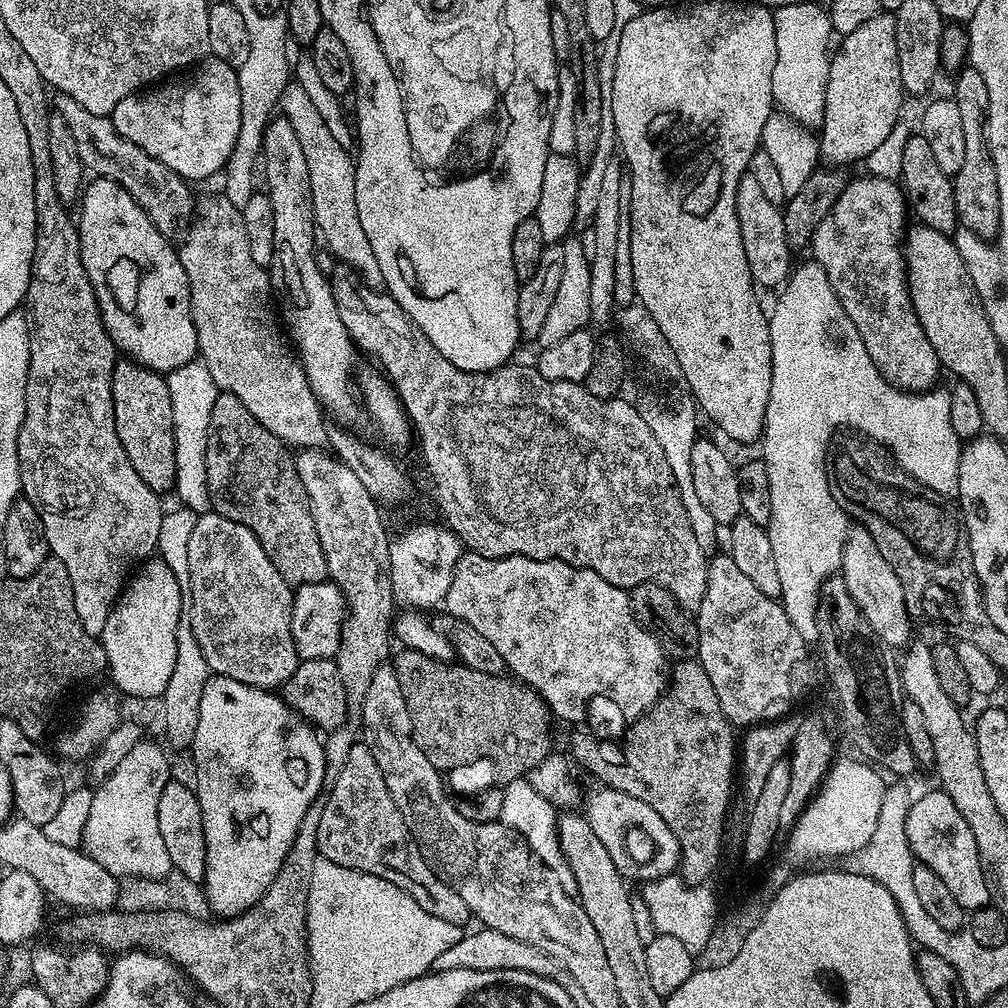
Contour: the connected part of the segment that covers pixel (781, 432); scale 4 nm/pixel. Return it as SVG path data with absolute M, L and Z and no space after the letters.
M814 262L807 263L802 265L801 268L800 265L793 267L786 283L779 289L778 295L780 297L777 298L772 312L770 308L770 315L768 316L770 346L772 347L772 377L770 378L770 398L768 399L766 418L764 419L762 459L766 470L769 472L770 501L773 507L767 526L768 537L770 538L770 546L774 546L774 562L778 566L778 579L782 581L782 590L778 599L786 610L786 618L790 618L790 622L794 622L794 630L798 630L798 634L802 634L805 645L812 646L820 639L818 618L816 617L820 587L828 581L829 576L839 569L842 550L844 549L844 539L847 538L850 527L849 521L842 518L840 506L832 496L832 485L828 479L826 453L833 443L832 435L839 428L848 428L844 430L851 430L853 433L867 439L875 440L878 444L883 444L888 449L892 459L905 472L910 473L918 483L930 490L934 490L940 496L949 498L955 497L958 490L958 462L960 461L960 453L962 451L962 441L954 434L954 426L950 426L950 394L948 391L943 387L940 389L940 386L936 386L926 392L906 392L894 387L886 378L882 378L878 366L874 366L870 354L866 354L866 346L862 342L858 330L850 322L848 315L842 310L842 306L834 294L834 286L830 286L830 278L826 278L826 270L822 270L822 266L818 266Z

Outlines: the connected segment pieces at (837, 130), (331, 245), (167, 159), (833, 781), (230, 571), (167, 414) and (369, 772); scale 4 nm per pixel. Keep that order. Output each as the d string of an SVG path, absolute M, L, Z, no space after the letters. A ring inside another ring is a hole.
M882 10L874 18L870 18L870 22L858 26L858 30L854 30L839 42L840 49L837 52L835 49L828 66L824 123L818 129L819 159L828 166L849 166L855 160L864 160L867 156L874 155L887 142L888 135L895 130L900 107L906 101L902 74L898 70L895 15Z
M289 82L284 87L278 112L287 118L290 126L294 126L294 135L302 146L302 154L306 154L316 232L322 237L323 247L331 252L339 263L347 264L356 275L361 276L366 286L383 289L384 279L382 269L378 266L378 258L362 230L362 222L358 222L358 202L354 198L356 162L353 153L334 140L325 119L318 114L317 107L300 84Z
M205 58L184 75L176 78L181 80L174 81L169 88L156 86L143 94L122 98L114 106L110 119L122 138L134 142L134 146L142 146L150 158L162 162L162 166L174 170L182 179L208 180L215 172L223 173L238 138L236 72L226 62Z
M840 758L832 764L818 793L790 829L788 849L782 854L786 863L812 858L846 858L860 850L877 829L886 787L883 775L861 759ZM808 824L816 824L816 828L808 828Z
M211 510L196 517L194 531L190 533L189 561L190 586L187 591L190 593L190 603L186 615L208 663L209 673L234 678L234 682L246 682L246 686L279 689L301 662L290 630L293 585L278 574L274 562L266 558L262 542L258 542L258 538L254 538L246 526L230 522L230 518L222 518L222 514Z
M120 358L112 371L112 397L118 442L122 442L126 458L130 458L130 466L150 490L171 493L176 487L176 431L167 379L134 360Z
M357 742L352 747L333 780L336 781L333 784L331 781L322 818L318 822L316 846L319 855L330 862L338 862L338 866L386 878L386 882L394 882L394 886L410 894L426 914L446 922L467 925L470 913L466 902L462 902L460 895L424 861L398 806L394 806L390 798L390 790L386 790L386 778L382 778L382 770L378 770L378 762L374 762L374 754L370 754L367 744Z

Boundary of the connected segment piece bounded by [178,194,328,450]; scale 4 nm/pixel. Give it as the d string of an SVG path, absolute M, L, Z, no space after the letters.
M216 194L216 196L210 197L201 208L199 205L198 216L201 216L201 220L198 221L199 219L197 219L183 233L183 236L185 235L184 241L178 244L178 251L182 266L186 270L188 285L190 286L190 310L192 311L192 321L196 327L196 347L198 349L199 359L203 360L205 366L210 370L210 375L213 376L217 389L220 392L234 394L234 398L238 398L238 402L242 402L242 406L246 406L246 410L250 410L250 414L254 414L254 418L258 418L258 422L262 422L262 426L266 426L266 430L270 430L270 434L278 437L283 444L289 445L296 450L324 448L328 443L325 411L322 409L320 401L317 399L315 392L313 392L310 386L310 382L306 378L304 368L300 364L297 353L290 347L289 341L282 331L282 324L278 319L278 312L274 307L274 296L272 293L272 281L270 279L269 269L258 266L258 262L254 262L254 257L250 254L250 241L246 238L246 222L242 222L242 214L240 213L238 205L227 200L222 194Z

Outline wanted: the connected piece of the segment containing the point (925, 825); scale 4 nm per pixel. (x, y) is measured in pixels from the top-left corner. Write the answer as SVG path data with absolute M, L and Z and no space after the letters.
M942 790L928 792L925 796L917 795L910 806L910 814L906 814L906 838L910 842L913 857L919 863L930 866L946 887L954 893L954 898L965 910L989 907L986 878L982 870L982 862L978 858L978 845L974 842L974 834L970 834L970 826L966 826L966 818L958 814L958 806L950 802L950 798Z

